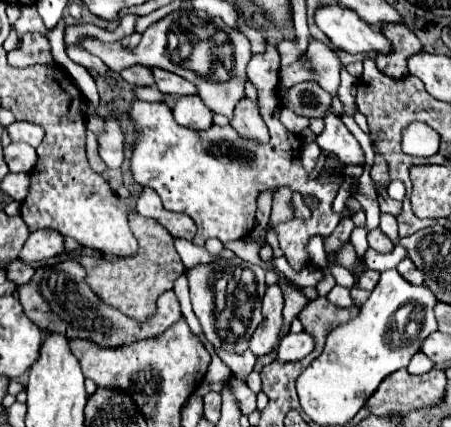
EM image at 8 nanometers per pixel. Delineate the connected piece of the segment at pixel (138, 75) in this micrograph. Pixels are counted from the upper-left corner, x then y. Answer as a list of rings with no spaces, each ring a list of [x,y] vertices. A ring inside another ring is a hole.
[[[135,65],[135,67],[129,67],[127,71],[121,71],[121,77],[127,81],[127,83],[133,83],[133,85],[139,85],[139,87],[149,87],[155,83],[153,79],[153,73],[143,67],[143,65]]]

